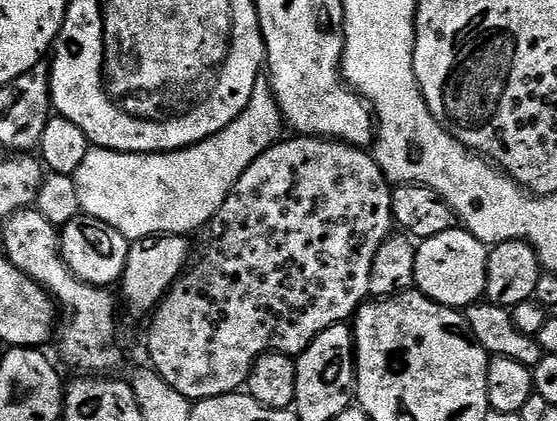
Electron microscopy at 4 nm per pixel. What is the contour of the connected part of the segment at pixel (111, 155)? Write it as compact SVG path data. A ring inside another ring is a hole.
M261 78L250 94L249 105L214 138L198 142L189 148L166 154L130 154L105 148L89 147L82 166L75 174L76 190L81 213L85 217L102 221L108 228L118 230L131 242L161 236L188 236L207 225L216 211L226 202L230 190L242 178L242 174L259 156L281 139L282 117L276 96L272 93L267 79Z

